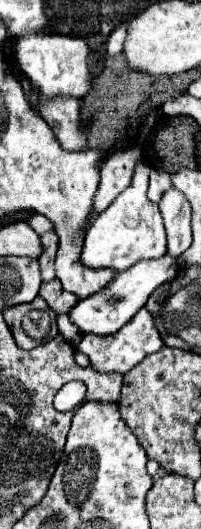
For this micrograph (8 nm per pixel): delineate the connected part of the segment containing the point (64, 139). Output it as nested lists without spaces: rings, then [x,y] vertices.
[[[38,93],[40,117],[50,125],[62,149],[66,151],[86,151],[86,137],[80,133],[80,107],[74,97],[52,97],[46,101]]]

